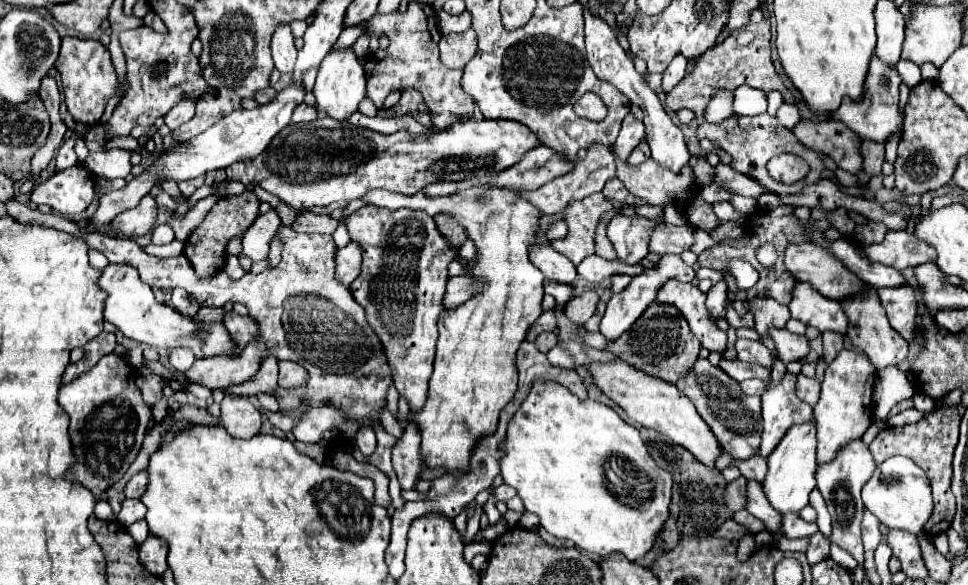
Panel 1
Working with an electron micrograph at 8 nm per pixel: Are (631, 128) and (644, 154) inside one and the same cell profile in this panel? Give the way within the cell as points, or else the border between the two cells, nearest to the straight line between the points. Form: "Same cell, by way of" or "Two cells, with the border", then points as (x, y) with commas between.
Two cells, with the border (626, 161), (628, 160), (628, 157), (630, 156), (630, 154), (632, 154), (634, 149), (637, 146), (641, 145), (642, 140), (645, 139)

